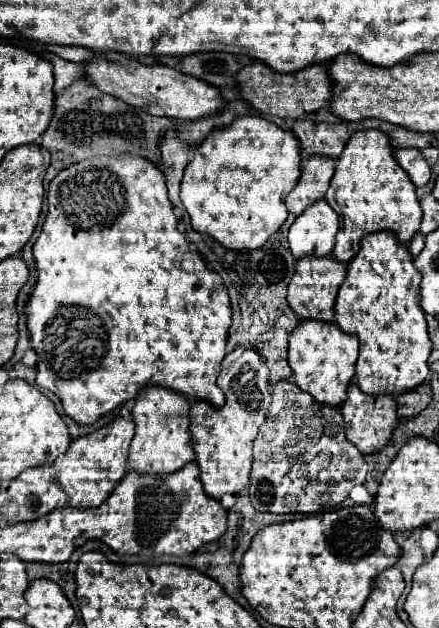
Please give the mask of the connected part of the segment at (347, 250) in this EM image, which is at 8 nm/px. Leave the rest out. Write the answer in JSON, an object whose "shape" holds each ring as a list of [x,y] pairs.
{"shape":[[[360,130],[348,140],[342,156],[336,160],[336,172],[326,192],[326,200],[340,214],[340,230],[332,254],[344,264],[354,256],[366,234],[390,230],[406,244],[420,228],[422,208],[416,198],[416,186],[392,152],[394,148],[384,132]]]}

